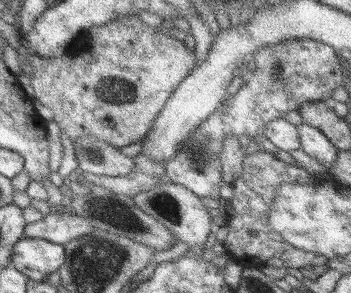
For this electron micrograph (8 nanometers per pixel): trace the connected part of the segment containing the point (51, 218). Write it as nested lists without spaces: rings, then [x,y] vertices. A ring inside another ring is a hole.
[[[50,212],[43,219],[25,226],[22,238],[36,238],[65,246],[69,241],[90,235],[97,227],[73,213]]]

